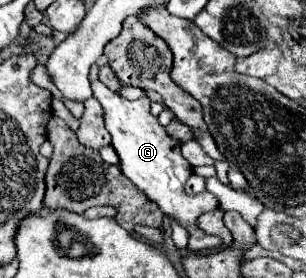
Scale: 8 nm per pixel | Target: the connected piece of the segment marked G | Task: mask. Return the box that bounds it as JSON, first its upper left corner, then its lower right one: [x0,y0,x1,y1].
[92,81,222,249]

